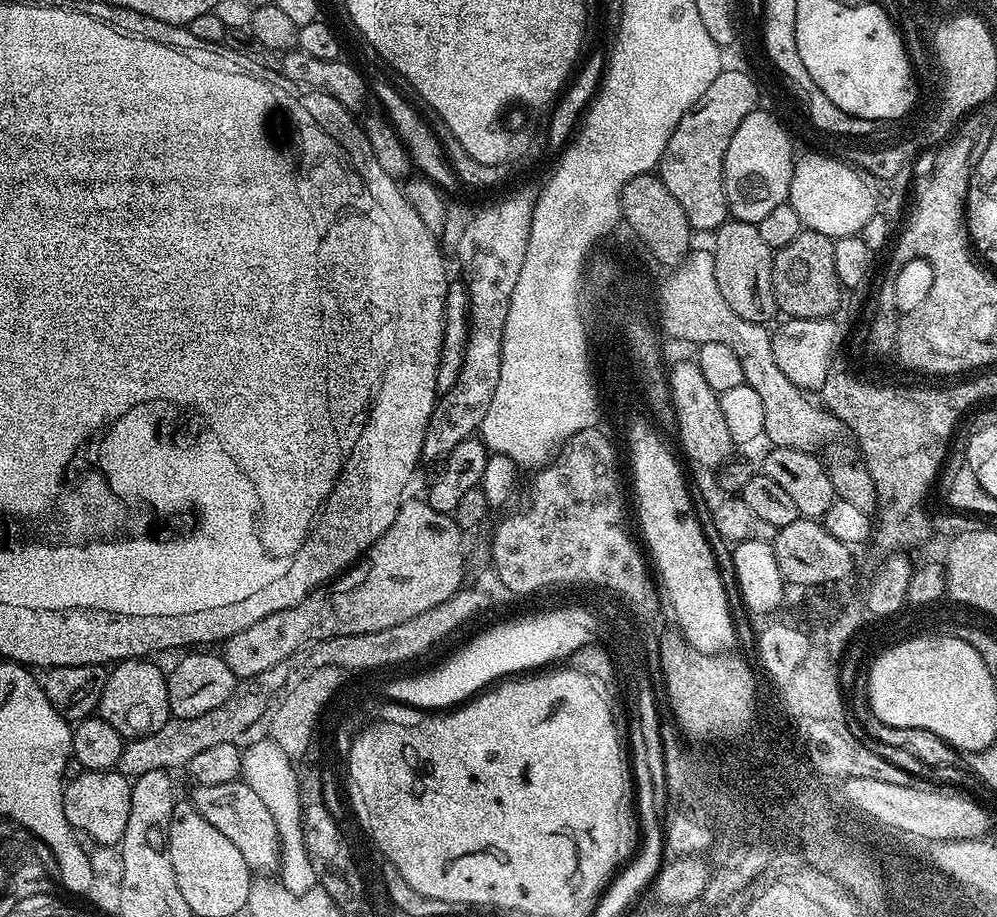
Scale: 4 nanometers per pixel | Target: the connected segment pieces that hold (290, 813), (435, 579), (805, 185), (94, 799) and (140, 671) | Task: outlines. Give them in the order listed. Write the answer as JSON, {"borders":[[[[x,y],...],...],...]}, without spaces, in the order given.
{"borders":[[[[261,742],[258,744],[249,744],[243,749],[243,773],[242,780],[248,784],[262,802],[266,804],[266,808],[270,810],[270,816],[274,818],[275,828],[278,830],[280,840],[280,866],[278,869],[278,880],[284,888],[290,890],[292,894],[301,896],[304,893],[311,892],[318,882],[316,869],[312,864],[312,860],[308,856],[308,851],[305,850],[305,840],[301,828],[301,802],[300,802],[300,787],[296,781],[296,769],[290,763],[288,764],[289,753],[279,748],[276,744],[268,744],[269,742]]],[[[405,499],[394,522],[355,564],[331,582],[314,589],[310,595],[302,598],[302,602],[286,610],[266,614],[262,622],[254,622],[254,626],[246,626],[246,630],[238,630],[238,634],[223,641],[222,655],[226,666],[230,666],[230,670],[238,678],[262,674],[262,670],[270,670],[270,666],[282,662],[282,658],[290,658],[290,654],[294,654],[298,647],[305,647],[306,642],[329,640],[335,636],[361,636],[374,630],[386,630],[390,626],[410,622],[410,618],[418,618],[418,614],[426,614],[426,610],[434,610],[434,606],[446,602],[465,583],[464,536],[465,533],[455,519],[447,512],[431,508],[427,499]]],[[[809,154],[795,161],[792,165],[792,181],[788,191],[787,203],[798,210],[798,218],[801,225],[809,232],[826,234],[833,238],[842,236],[855,236],[863,233],[866,222],[870,222],[877,215],[877,193],[867,184],[865,177],[852,164],[845,162],[843,159],[835,158],[832,154],[824,157],[818,157],[815,154]]],[[[84,771],[78,778],[64,785],[64,809],[73,828],[86,830],[97,845],[119,845],[126,830],[126,818],[130,818],[131,781],[120,772]]],[[[148,658],[121,660],[107,673],[104,689],[100,695],[98,714],[118,734],[125,738],[135,738],[154,734],[170,718],[170,702],[168,701],[168,677],[165,669],[151,664]]]]}

